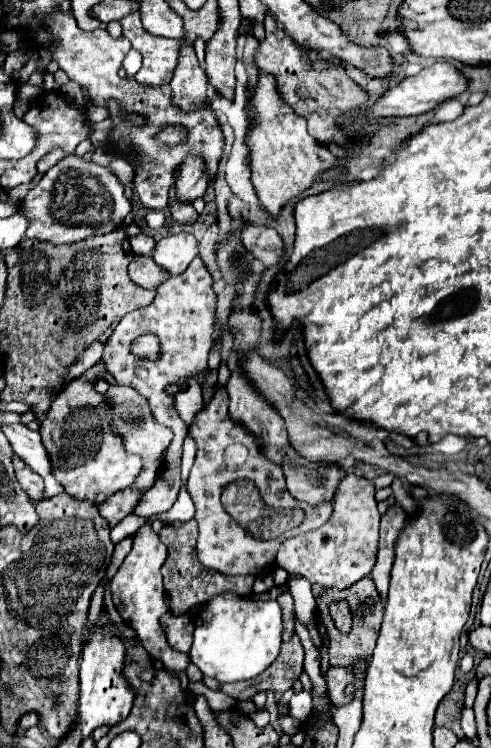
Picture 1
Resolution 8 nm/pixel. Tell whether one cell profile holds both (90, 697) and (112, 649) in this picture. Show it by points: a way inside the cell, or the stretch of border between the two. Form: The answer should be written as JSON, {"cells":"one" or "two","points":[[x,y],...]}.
{"cells":"one","points":[[93,697]]}

